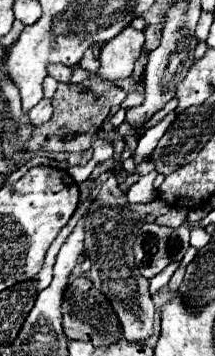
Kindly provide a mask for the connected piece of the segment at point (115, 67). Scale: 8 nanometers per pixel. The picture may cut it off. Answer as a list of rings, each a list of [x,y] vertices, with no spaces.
[[[125,27],[121,35],[111,39],[109,43],[103,45],[99,61],[99,77],[115,83],[117,79],[127,79],[133,73],[135,61],[141,57],[145,37],[141,31],[133,27]]]

